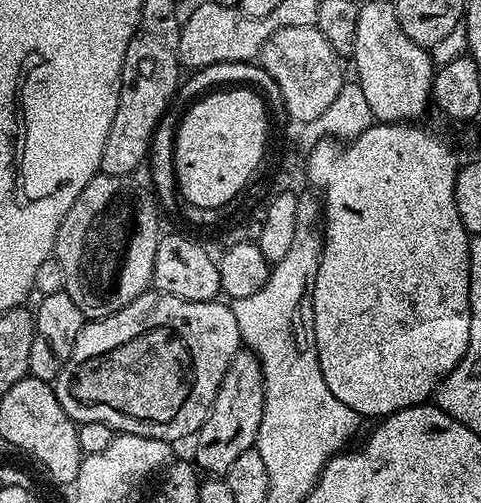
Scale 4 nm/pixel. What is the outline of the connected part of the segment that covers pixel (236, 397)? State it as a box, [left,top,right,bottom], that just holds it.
[193,350,264,474]

